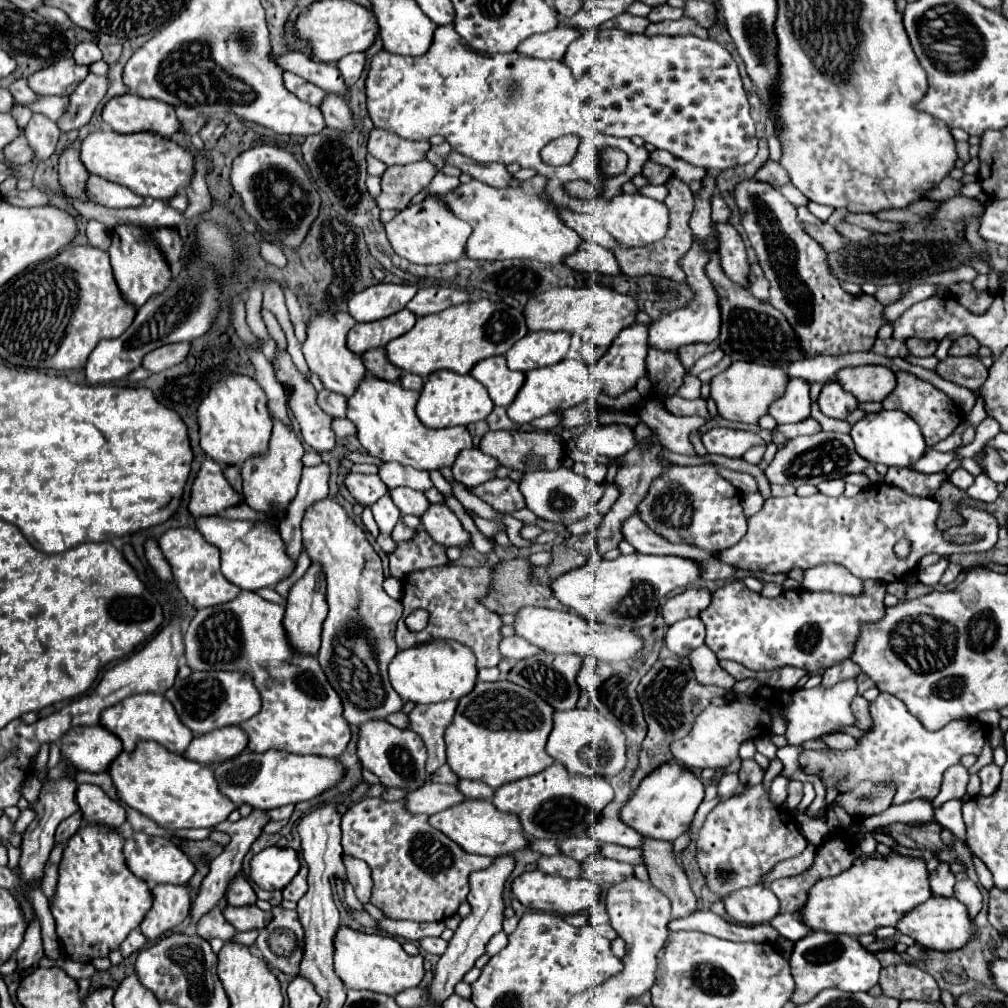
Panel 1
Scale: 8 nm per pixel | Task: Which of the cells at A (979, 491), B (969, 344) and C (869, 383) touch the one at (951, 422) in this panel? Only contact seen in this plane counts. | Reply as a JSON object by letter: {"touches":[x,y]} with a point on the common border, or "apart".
{"A":"apart","B":"apart","C":{"touches":[893,388]}}

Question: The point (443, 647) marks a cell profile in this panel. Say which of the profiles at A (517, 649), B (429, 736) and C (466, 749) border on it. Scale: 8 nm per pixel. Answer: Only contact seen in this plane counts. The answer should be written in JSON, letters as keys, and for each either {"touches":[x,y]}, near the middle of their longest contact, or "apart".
{"A":"apart","B":{"touches":[437,702]},"C":{"touches":[469,692]}}

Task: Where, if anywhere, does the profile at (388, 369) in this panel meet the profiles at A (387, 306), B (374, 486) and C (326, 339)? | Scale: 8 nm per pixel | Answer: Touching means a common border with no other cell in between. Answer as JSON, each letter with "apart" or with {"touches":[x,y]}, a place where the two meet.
{"A":"apart","B":"apart","C":{"touches":[363,363]}}

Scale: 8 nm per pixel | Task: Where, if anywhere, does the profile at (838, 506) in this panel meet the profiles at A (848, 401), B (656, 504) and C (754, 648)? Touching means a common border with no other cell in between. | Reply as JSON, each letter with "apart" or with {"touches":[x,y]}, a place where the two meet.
{"A":"apart","B":{"touches":[738,541]},"C":{"touches":[875,579]}}

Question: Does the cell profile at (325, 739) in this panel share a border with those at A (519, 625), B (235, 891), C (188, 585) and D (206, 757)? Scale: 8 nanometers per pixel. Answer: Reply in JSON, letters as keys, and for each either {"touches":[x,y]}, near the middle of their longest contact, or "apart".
{"A":"apart","B":"apart","C":{"touches":[220,603]},"D":{"touches":[247,735]}}

